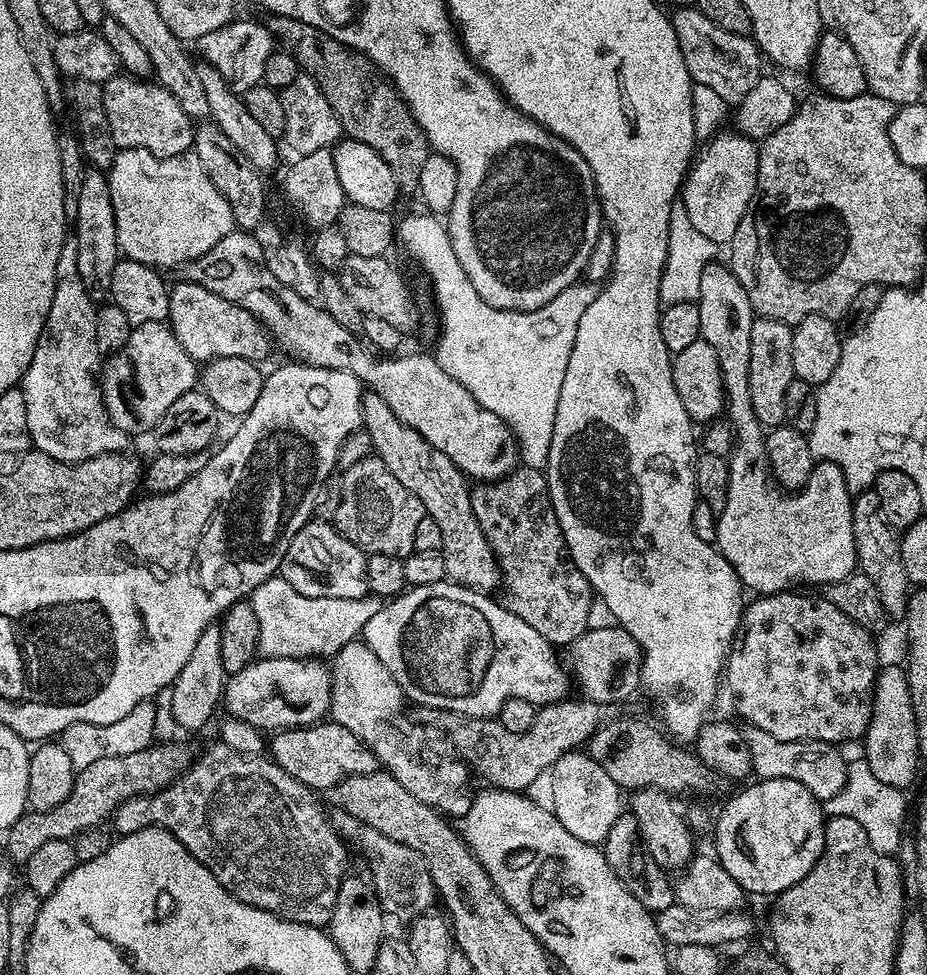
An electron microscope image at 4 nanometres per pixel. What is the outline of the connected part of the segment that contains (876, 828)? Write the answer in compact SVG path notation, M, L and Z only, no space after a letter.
M851 759L848 763L846 786L834 796L821 803L825 817L848 817L861 823L866 831L867 840L878 853L895 855L899 849L904 833L901 832L906 814L905 793L896 787L886 786L875 778L867 759Z

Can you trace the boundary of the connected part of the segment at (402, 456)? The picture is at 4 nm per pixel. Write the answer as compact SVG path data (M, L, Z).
M368 394L363 401L362 428L370 434L375 455L387 466L390 474L394 474L394 478L398 478L398 482L422 502L424 515L434 518L434 523L442 530L439 553L444 557L445 577L485 594L491 593L491 588L499 589L502 584L500 565L478 526L478 518L474 518L470 484L464 473L446 458L446 454L434 451L418 433L410 430L410 426L402 424L382 398Z

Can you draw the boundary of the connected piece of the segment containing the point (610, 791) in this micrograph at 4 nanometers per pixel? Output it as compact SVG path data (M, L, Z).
M573 750L562 754L558 762L552 765L552 801L550 807L556 813L558 822L574 834L574 838L582 838L587 844L603 845L606 834L610 834L610 826L622 814L620 796L622 789L616 785L614 778L594 762L594 758L584 750Z

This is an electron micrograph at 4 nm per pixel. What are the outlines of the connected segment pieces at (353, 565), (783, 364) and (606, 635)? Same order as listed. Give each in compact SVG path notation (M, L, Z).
M313 518L302 526L302 530L298 530L298 534L294 534L280 563L278 575L290 582L290 586L294 586L298 594L306 594L306 598L362 598L369 595L367 565L366 553L354 546L354 542L350 542L342 533L337 532L335 523L323 524L319 518Z
M765 316L753 319L750 330L750 402L754 402L754 414L765 430L784 424L786 414L786 386L790 386L794 370L794 357L790 355L792 328L781 320L771 320Z
M615 626L608 629L588 629L567 649L571 675L574 684L580 687L579 695L599 704L623 705L627 696L632 696L641 687L640 662L642 653L624 628Z

